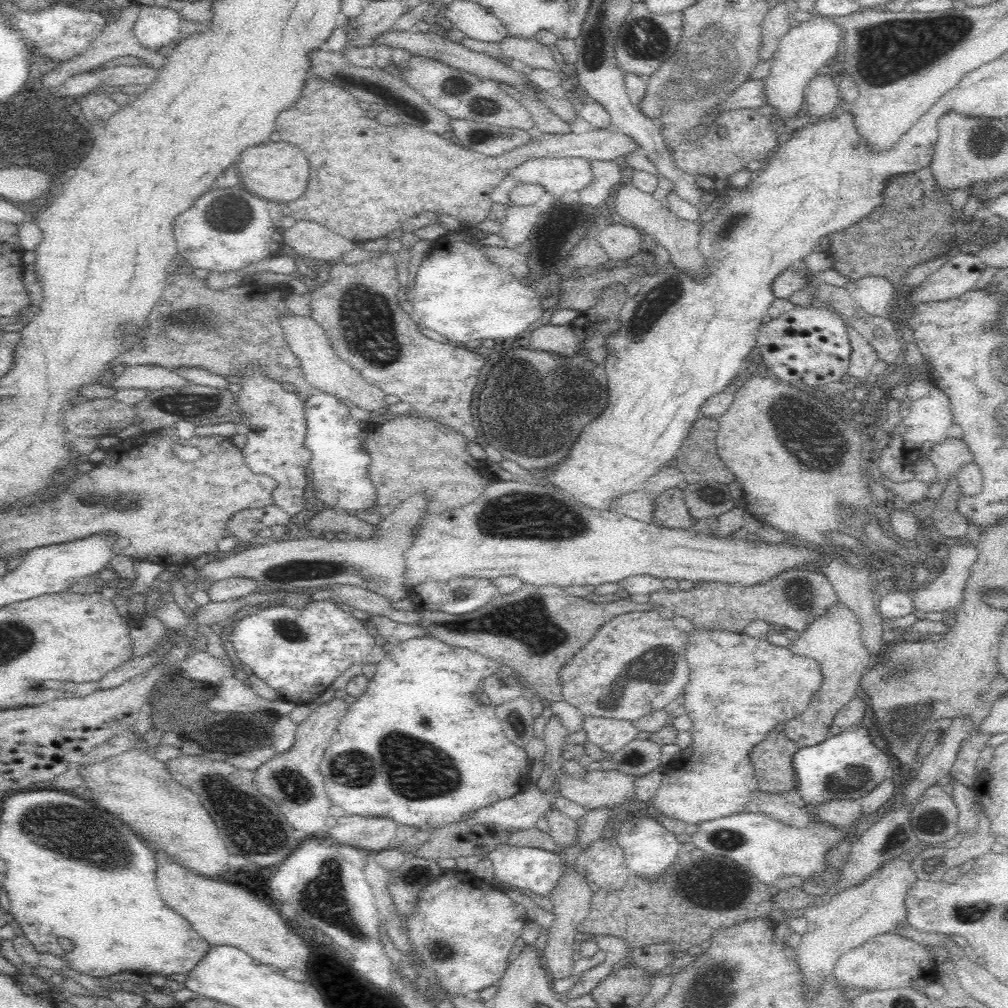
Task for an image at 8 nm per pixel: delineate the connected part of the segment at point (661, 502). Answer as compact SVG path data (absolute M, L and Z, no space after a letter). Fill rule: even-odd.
M671 488L654 502L654 525L658 528L688 529L697 521L689 516L683 491Z

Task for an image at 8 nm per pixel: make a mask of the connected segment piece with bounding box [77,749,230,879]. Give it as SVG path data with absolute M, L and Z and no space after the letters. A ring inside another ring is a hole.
M132 749L118 753L109 759L97 760L92 763L87 760L81 761L77 766L78 773L85 781L85 788L91 794L90 799L94 804L101 806L106 812L113 814L118 820L132 828L132 832L141 838L156 840L164 846L164 852L172 854L186 868L193 870L204 877L215 878L223 874L230 865L227 846L212 822L212 817L200 803L198 795L190 789L176 783L168 773L166 763L158 761L152 755L151 750Z

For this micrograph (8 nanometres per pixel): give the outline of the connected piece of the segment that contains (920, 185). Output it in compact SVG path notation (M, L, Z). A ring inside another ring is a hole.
M930 164L925 168L914 172L904 172L898 176L888 178L884 184L880 204L873 208L871 213L857 220L854 224L848 225L848 228L841 229L828 235L830 246L826 253L832 257L832 266L840 275L848 279L848 283L853 283L859 278L867 276L884 277L892 283L894 294L904 294L910 287L903 283L903 279L911 268L917 264L922 264L932 259L938 259L941 256L952 256L956 253L970 253L980 250L986 245L996 242L1003 231L1002 222L997 226L984 225L984 219L971 218L964 220L961 215L953 217L954 209L950 201L950 191L939 188L936 184Z

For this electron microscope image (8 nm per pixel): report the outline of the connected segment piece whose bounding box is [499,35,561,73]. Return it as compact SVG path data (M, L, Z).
M509 35L500 43L502 59L518 60L535 68L558 72L561 65L555 61L548 47L540 45L533 37L522 38Z

